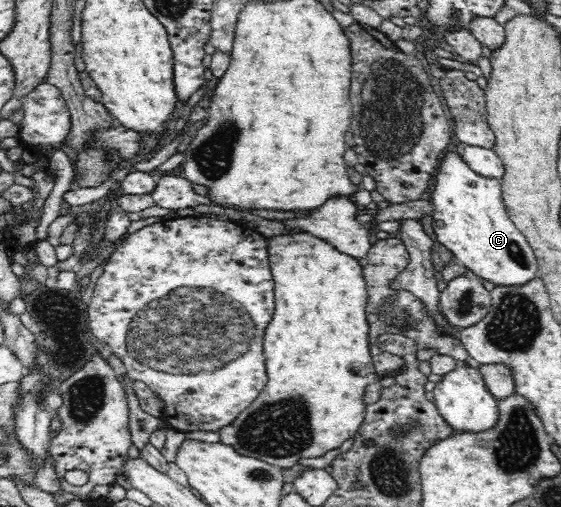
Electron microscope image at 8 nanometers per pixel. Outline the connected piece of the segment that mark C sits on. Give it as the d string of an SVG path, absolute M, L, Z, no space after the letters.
M443 152L445 157L435 174L434 192L432 192L431 227L436 234L436 240L445 246L453 256L453 261L465 266L468 272L480 277L480 280L491 282L494 287L511 287L525 285L538 277L538 261L527 238L516 228L506 212L503 201L501 182L494 178L484 178L476 175L460 157L460 153Z

